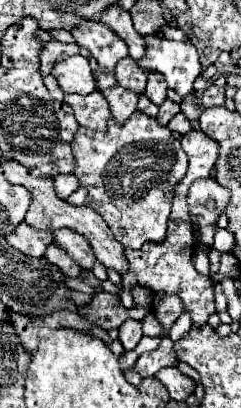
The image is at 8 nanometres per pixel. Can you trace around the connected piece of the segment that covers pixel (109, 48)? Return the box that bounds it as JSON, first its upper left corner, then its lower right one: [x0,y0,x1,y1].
[72,21,128,91]

